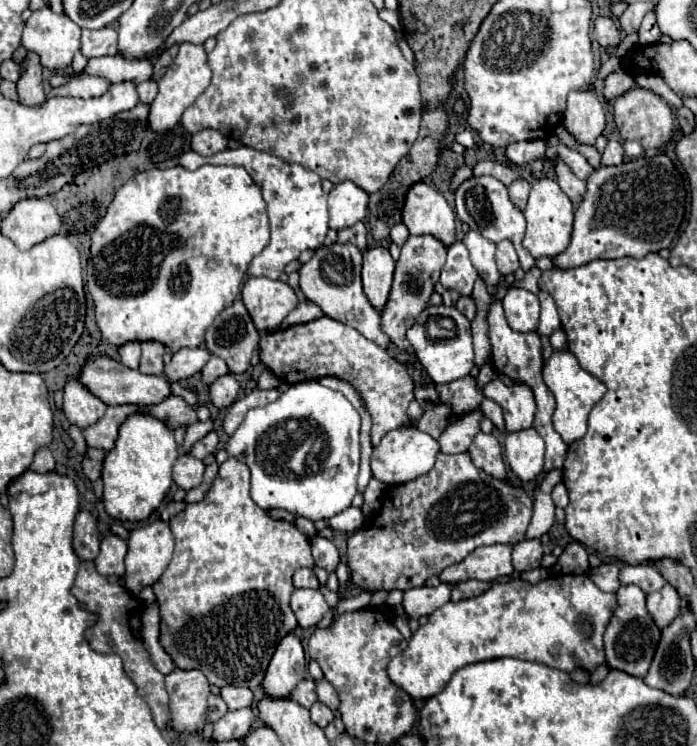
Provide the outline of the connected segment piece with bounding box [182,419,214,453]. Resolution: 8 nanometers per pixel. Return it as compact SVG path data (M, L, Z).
M208 419L208 421L198 421L198 423L194 423L194 425L188 425L186 427L186 437L184 437L184 453L188 453L190 451L190 447L196 443L196 441L200 441L208 431L212 431L212 427L214 427L214 423L212 423L212 419Z

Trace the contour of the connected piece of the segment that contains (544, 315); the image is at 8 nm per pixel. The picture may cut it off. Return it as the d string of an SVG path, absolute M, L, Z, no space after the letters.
M540 293L540 305L542 305L542 313L540 313L540 325L538 325L538 333L540 335L552 335L556 329L560 329L560 317L556 311L556 305L552 299L548 299L548 295Z

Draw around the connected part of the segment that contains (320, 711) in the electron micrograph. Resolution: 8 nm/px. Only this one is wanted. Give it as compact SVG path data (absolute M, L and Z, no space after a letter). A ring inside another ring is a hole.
M316 701L316 703L310 707L310 717L312 717L312 721L314 721L318 727L322 727L322 729L334 719L332 711L330 711L324 703L320 703L320 701Z

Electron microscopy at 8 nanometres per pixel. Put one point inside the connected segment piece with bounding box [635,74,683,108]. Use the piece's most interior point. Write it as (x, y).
(648, 81)

